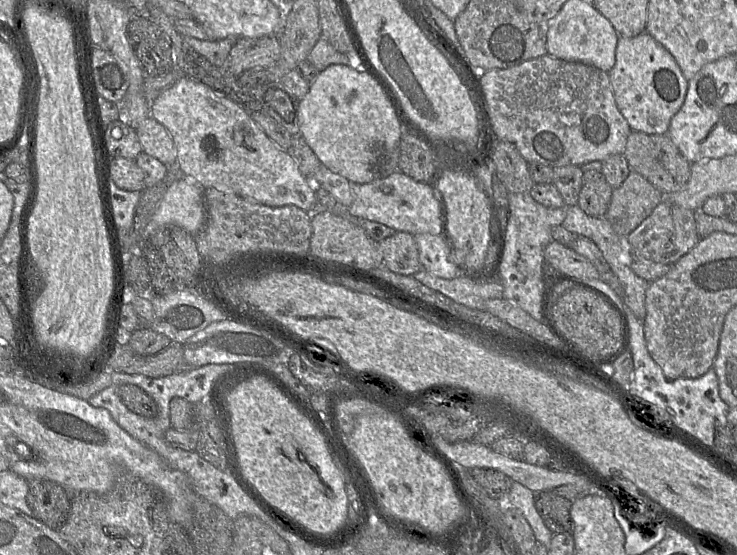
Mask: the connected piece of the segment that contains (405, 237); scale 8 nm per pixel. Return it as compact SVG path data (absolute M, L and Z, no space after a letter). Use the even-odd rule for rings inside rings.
M396 232L379 242L383 265L394 273L411 276L424 270L414 235Z

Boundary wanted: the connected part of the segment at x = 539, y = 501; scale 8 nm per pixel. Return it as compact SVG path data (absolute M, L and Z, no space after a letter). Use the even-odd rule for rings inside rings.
M550 491L535 494L535 508L546 527L553 534L573 534L573 521L570 515L573 502Z

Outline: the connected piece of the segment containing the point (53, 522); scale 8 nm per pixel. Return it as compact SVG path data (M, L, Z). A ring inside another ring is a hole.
M50 480L27 481L29 491L26 500L34 518L58 531L66 522L70 512L70 493Z

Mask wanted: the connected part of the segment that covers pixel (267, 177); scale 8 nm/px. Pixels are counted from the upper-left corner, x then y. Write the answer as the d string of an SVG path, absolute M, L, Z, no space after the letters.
M182 75L152 102L150 116L170 133L184 179L193 180L203 188L213 187L221 192L233 192L247 200L270 207L294 205L312 213L316 206L315 185L299 171L290 152L277 147L242 106L206 84Z

